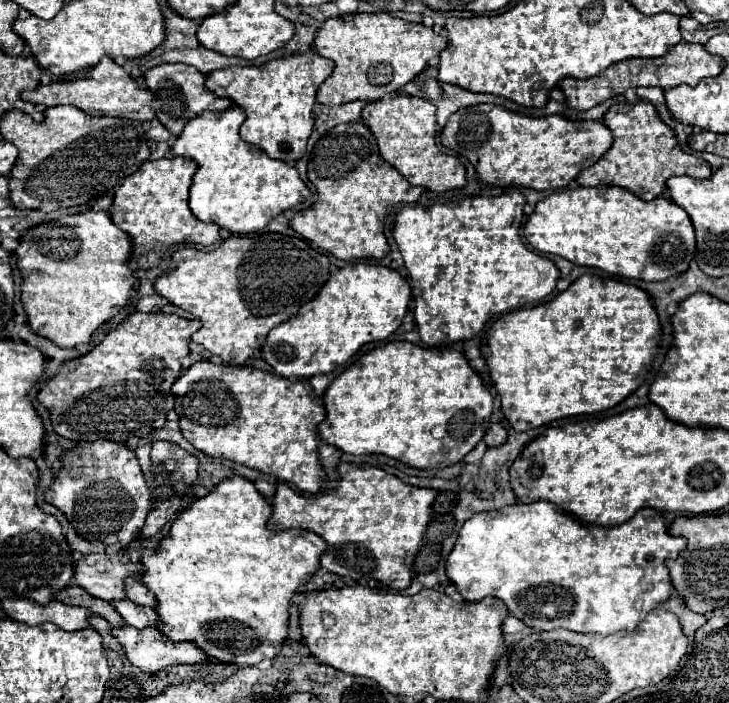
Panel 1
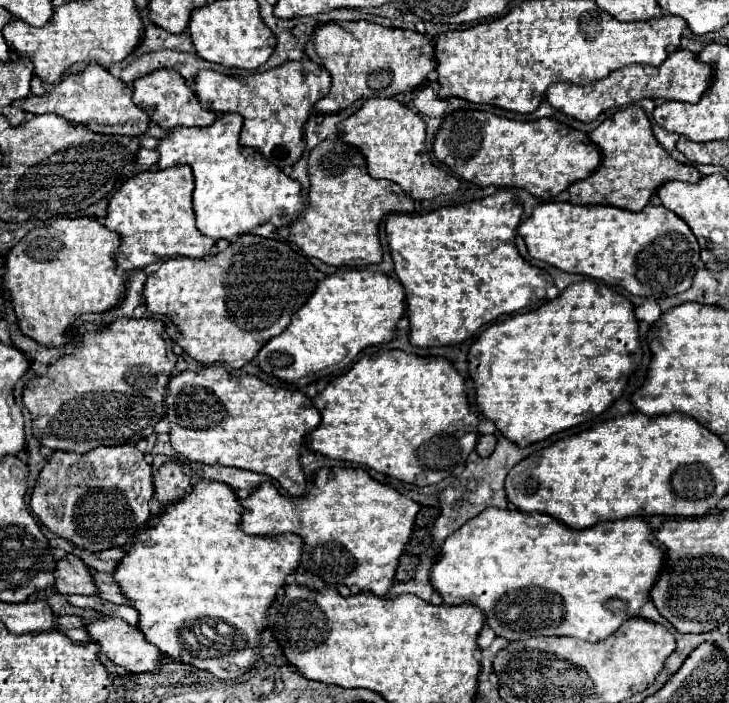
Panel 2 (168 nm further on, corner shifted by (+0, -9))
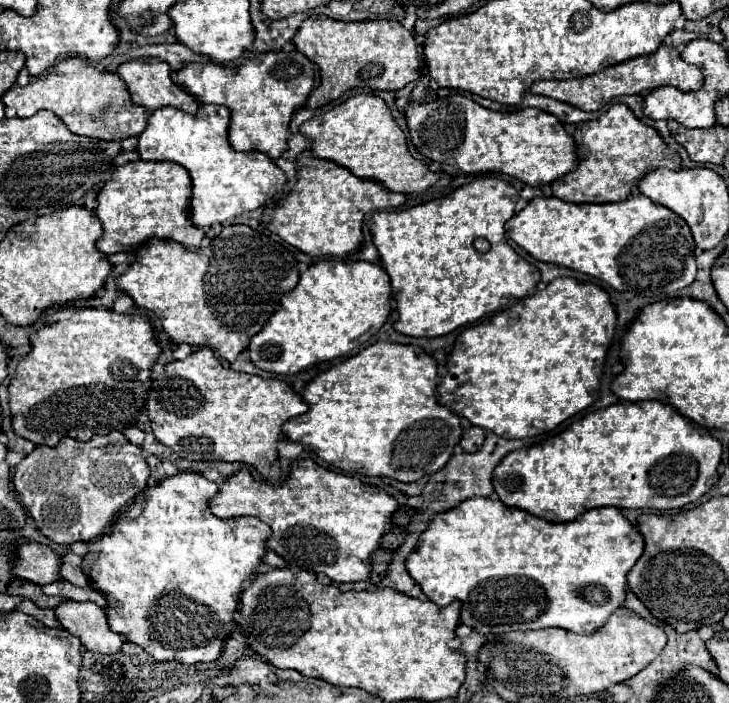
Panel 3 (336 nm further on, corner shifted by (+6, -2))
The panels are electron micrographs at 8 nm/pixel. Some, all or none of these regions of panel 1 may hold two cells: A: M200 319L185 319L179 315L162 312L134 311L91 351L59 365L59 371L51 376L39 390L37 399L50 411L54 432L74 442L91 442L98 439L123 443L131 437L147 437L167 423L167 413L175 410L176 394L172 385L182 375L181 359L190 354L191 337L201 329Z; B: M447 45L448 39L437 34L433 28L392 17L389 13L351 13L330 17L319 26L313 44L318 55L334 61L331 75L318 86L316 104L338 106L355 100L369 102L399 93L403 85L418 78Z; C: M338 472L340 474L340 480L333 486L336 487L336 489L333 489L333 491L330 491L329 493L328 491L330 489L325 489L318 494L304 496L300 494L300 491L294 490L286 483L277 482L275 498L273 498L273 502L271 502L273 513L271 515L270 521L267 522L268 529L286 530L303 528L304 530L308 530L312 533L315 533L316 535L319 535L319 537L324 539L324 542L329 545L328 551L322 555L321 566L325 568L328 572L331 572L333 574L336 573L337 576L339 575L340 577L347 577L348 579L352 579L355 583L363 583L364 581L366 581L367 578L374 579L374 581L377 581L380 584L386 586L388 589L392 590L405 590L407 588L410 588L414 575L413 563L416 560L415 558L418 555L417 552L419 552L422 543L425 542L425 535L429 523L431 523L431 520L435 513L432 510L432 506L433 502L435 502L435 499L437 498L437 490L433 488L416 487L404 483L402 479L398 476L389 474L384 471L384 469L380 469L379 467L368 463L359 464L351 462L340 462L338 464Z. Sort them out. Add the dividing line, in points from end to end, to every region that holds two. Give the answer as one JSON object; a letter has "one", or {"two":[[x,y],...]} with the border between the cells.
{"A":"one","B":"one","C":"one"}

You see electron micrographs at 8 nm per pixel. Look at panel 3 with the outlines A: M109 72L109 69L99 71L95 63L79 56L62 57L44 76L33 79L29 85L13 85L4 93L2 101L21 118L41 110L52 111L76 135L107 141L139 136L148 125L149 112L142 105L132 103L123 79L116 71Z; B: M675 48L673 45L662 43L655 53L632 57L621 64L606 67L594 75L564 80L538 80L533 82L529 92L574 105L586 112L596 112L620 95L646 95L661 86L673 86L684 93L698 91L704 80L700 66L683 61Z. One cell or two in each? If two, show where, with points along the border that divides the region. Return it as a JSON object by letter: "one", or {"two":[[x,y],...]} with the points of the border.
{"A":"one","B":"one"}

